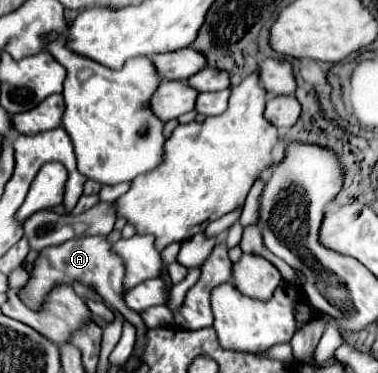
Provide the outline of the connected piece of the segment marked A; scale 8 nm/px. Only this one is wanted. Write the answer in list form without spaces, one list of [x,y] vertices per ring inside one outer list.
[[[84,237],[84,239],[68,239],[60,245],[52,245],[46,247],[38,253],[34,267],[30,271],[30,279],[28,283],[22,287],[22,291],[18,293],[20,299],[30,307],[30,309],[42,309],[48,293],[58,287],[58,285],[68,285],[72,287],[74,283],[82,283],[86,287],[92,287],[102,299],[106,299],[108,305],[112,305],[114,309],[118,309],[126,319],[130,319],[130,323],[136,325],[138,333],[144,335],[146,325],[142,323],[140,315],[130,311],[122,299],[122,281],[124,281],[124,261],[116,255],[116,251],[112,251],[112,243],[106,237]]]

